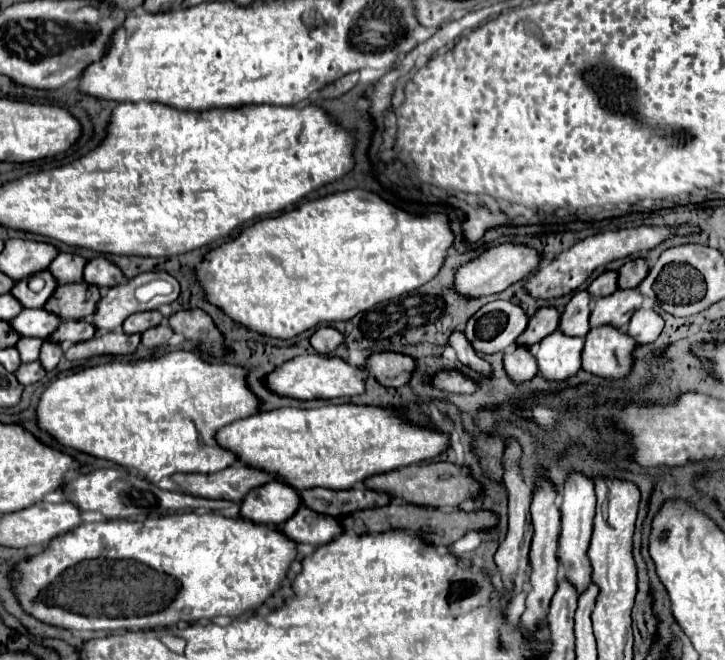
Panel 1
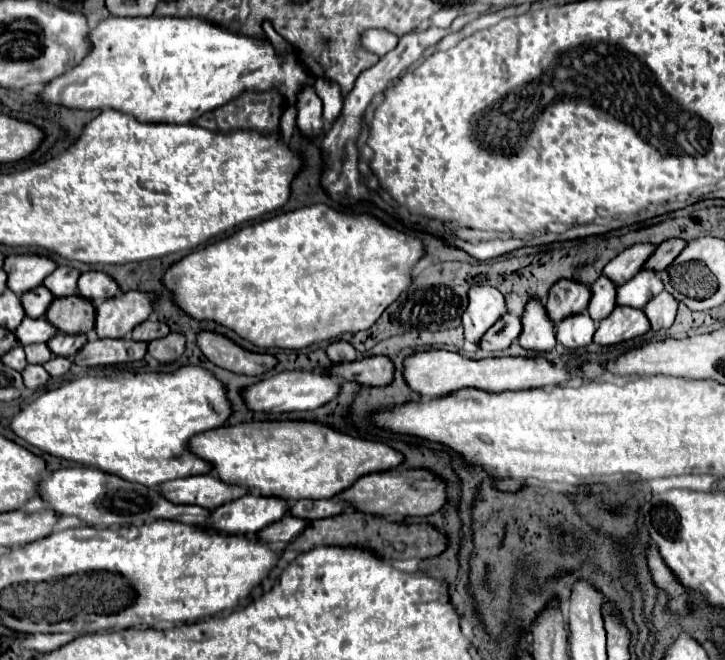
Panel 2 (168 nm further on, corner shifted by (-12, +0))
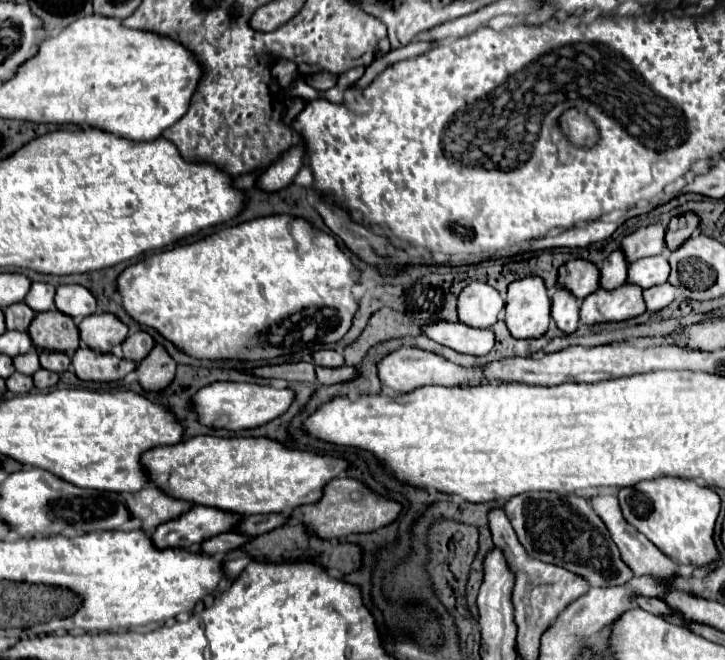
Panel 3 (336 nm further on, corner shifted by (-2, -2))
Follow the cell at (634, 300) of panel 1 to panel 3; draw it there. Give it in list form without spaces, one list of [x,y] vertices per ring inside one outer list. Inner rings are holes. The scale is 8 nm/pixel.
[[[666,255],[638,259],[630,263],[630,269],[628,269],[628,281],[638,283],[642,289],[666,283],[668,275],[670,275],[670,263]]]

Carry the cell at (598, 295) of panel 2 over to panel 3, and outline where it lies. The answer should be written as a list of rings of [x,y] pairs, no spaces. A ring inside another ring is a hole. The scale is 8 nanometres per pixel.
[[[618,247],[600,265],[600,285],[604,285],[606,289],[620,287],[626,281],[626,271],[628,271],[628,261],[624,251]]]

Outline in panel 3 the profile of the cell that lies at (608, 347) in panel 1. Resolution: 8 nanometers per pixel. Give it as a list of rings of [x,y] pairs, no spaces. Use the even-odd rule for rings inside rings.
[[[624,283],[614,291],[604,291],[604,287],[590,293],[580,307],[580,319],[588,325],[602,321],[622,321],[636,317],[646,311],[642,299],[642,287],[636,283]]]

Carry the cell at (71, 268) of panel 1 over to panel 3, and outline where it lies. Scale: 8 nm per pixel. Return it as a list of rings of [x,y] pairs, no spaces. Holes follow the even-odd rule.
[[[32,283],[24,303],[34,311],[34,313],[44,313],[54,309],[54,293],[56,287],[46,285],[46,283]]]

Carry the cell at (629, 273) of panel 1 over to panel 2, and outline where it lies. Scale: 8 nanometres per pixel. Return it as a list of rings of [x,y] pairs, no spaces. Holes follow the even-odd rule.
[[[668,239],[668,241],[660,243],[656,247],[656,251],[644,263],[644,269],[656,269],[656,273],[664,271],[680,255],[680,251],[684,249],[684,245],[686,243],[682,239]]]

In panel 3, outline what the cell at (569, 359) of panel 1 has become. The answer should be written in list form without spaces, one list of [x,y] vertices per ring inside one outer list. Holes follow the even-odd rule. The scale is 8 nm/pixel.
[[[558,287],[556,293],[552,295],[552,319],[554,319],[554,323],[562,331],[572,333],[572,331],[576,331],[578,321],[580,321],[578,311],[580,311],[580,301],[570,291],[566,291],[566,287]]]

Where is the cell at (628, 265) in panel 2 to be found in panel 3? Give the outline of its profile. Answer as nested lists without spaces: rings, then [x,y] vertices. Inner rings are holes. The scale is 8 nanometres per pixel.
[[[654,223],[648,227],[640,227],[634,233],[626,235],[622,239],[622,249],[624,249],[628,261],[632,263],[642,257],[666,253],[668,247],[664,241],[664,233],[666,233],[666,227],[662,223]]]

